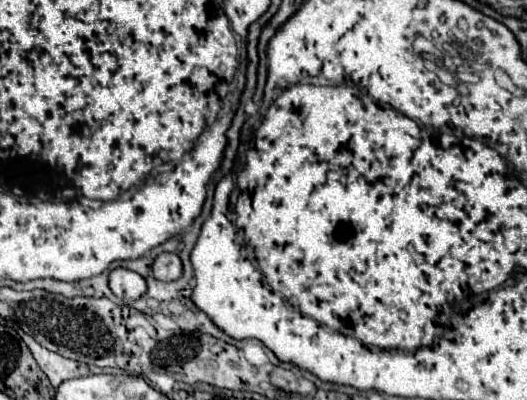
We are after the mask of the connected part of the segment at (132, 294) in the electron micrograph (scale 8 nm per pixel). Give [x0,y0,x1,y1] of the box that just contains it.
[109,268,147,302]

